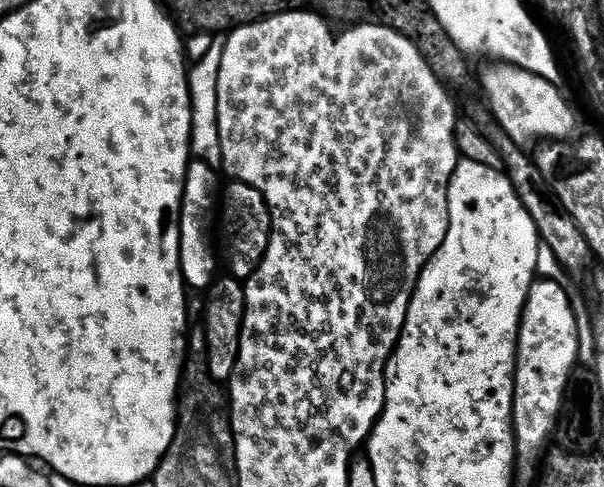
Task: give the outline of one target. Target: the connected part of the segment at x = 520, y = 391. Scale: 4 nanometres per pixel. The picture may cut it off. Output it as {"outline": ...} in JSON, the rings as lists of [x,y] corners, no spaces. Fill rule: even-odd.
{"outline":[[[542,280],[532,285],[519,323],[519,344],[515,360],[515,407],[511,409],[515,453],[520,467],[540,461],[544,453],[543,445],[546,444],[555,421],[561,418],[565,395],[572,381],[571,369],[579,358],[579,326],[575,321],[577,315],[571,307],[571,295],[566,289],[563,291],[557,283]]]}

